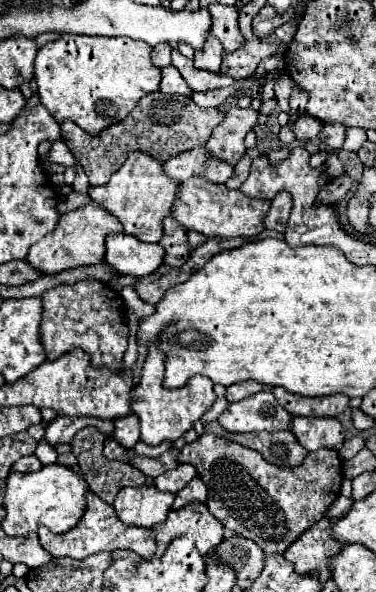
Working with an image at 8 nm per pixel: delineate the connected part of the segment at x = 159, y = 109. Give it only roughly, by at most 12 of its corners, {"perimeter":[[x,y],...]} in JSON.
{"perimeter":[[145,95],[97,137],[71,121],[61,139],[89,185],[127,153],[165,161],[207,143],[224,119],[191,97]]}

